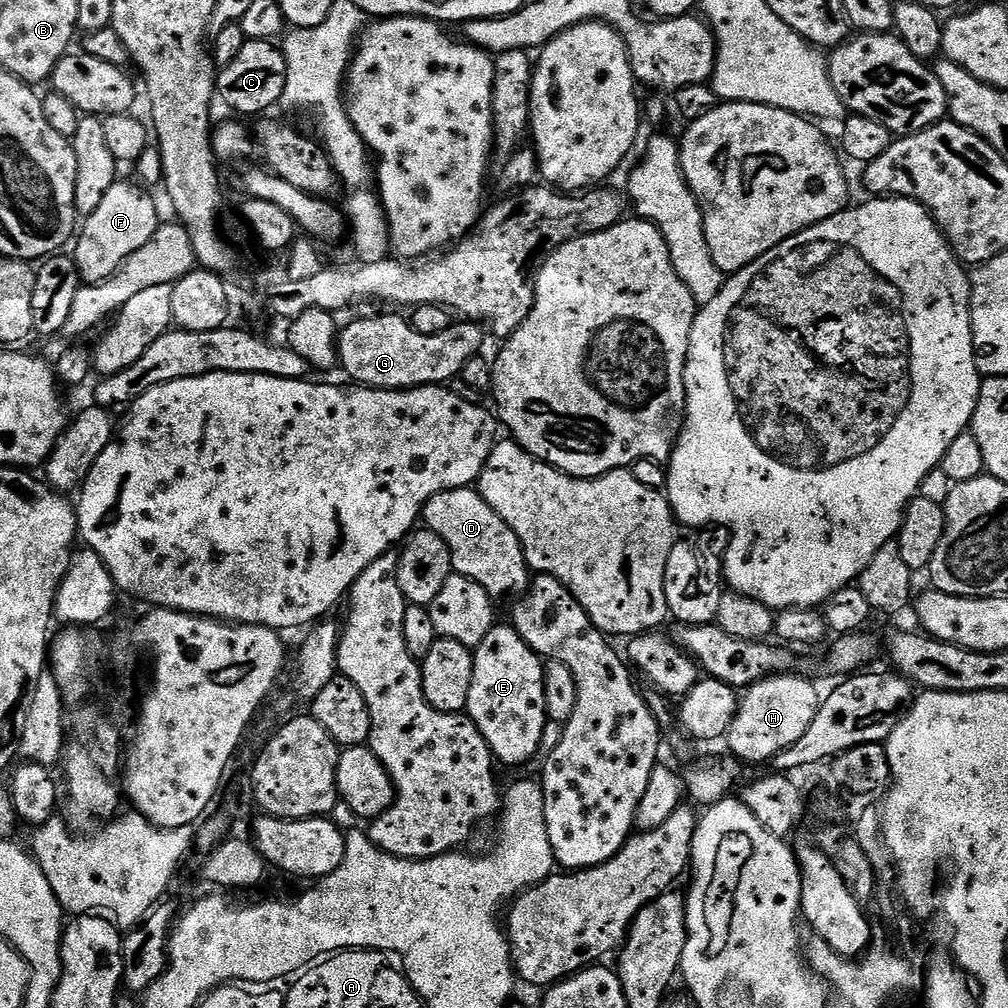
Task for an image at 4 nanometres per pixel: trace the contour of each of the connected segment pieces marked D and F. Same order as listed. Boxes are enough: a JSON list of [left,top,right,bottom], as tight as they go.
[[422,487,530,602],[74,183,162,285]]

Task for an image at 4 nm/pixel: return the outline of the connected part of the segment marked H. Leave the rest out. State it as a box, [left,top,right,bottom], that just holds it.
[727,674,822,765]

